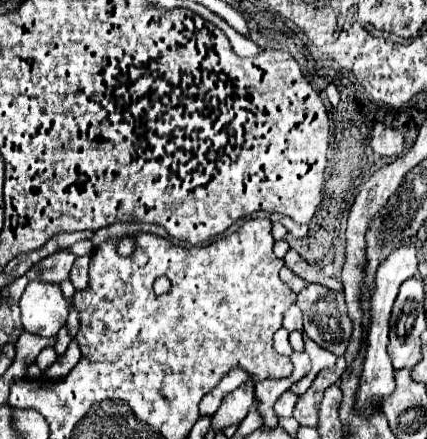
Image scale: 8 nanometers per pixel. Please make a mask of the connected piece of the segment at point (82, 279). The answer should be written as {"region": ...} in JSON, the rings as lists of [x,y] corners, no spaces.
{"region":[[[89,255],[77,257],[71,269],[71,281],[77,291],[89,287]]]}

